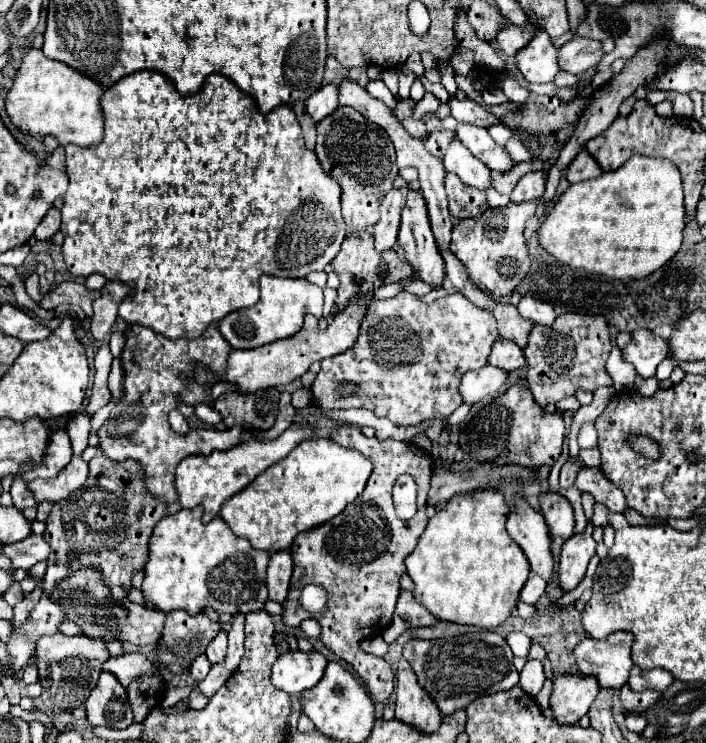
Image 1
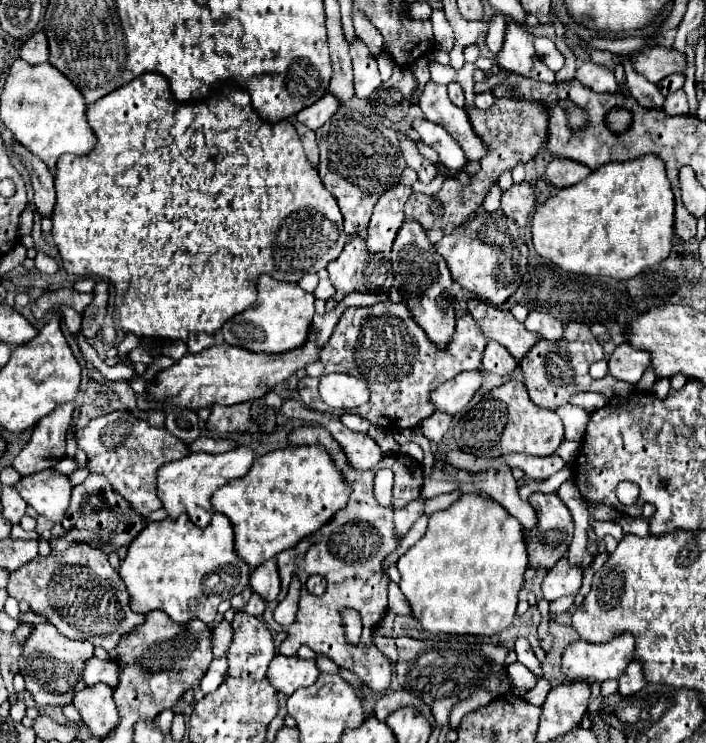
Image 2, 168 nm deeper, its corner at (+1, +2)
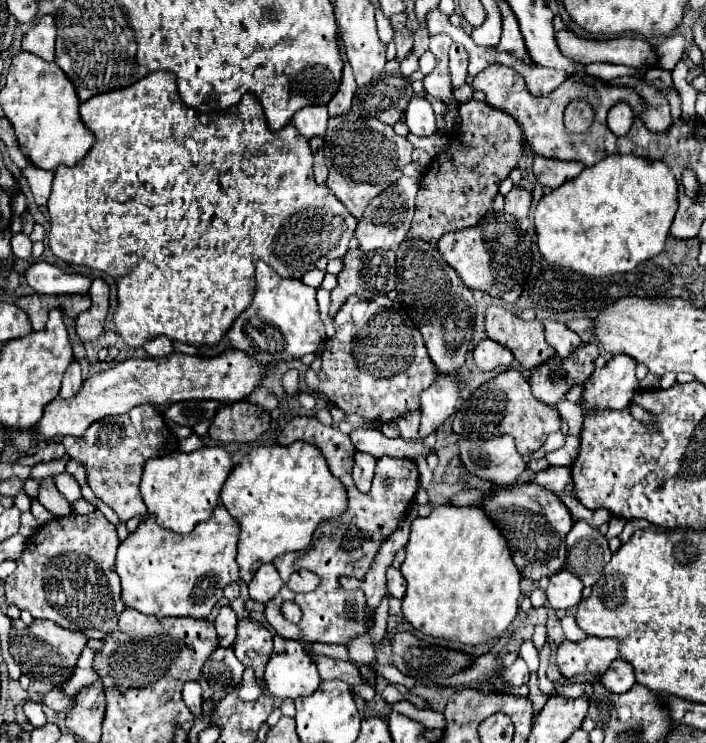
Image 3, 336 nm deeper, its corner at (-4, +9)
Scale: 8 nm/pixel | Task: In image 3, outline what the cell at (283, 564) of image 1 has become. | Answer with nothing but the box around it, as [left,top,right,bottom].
[249,564,283,604]

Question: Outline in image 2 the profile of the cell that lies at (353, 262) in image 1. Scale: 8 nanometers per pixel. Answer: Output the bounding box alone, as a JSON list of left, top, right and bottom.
[326,237,394,311]

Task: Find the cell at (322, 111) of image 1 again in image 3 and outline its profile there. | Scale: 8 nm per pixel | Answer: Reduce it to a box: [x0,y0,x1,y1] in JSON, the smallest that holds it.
[293,106,329,138]

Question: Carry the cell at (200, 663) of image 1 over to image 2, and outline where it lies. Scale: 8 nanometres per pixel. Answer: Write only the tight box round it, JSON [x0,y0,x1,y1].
[200,659,228,693]

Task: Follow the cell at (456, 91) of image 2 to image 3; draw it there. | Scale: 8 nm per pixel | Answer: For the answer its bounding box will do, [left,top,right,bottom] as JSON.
[449,44,467,86]

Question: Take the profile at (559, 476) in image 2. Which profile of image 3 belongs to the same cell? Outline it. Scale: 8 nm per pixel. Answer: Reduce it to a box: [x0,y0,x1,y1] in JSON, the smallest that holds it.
[401,504,521,646]

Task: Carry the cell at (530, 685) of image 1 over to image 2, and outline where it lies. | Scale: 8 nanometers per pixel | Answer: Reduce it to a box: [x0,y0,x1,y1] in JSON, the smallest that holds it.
[508,663,538,691]

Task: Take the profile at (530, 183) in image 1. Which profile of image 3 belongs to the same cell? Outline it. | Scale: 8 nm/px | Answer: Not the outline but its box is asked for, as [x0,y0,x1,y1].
[505,186,531,220]

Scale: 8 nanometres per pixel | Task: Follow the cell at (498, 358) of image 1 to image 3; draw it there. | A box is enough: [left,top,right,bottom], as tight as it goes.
[473,338,513,372]

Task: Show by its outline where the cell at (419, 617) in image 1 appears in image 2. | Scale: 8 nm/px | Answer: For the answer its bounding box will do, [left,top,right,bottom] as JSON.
[388,581,410,617]

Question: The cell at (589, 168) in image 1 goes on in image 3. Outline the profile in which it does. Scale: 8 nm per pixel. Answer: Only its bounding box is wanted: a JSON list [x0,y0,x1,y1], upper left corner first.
[533,156,585,188]

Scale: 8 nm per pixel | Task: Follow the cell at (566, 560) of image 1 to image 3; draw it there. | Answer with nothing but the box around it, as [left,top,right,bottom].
[547,570,583,610]

